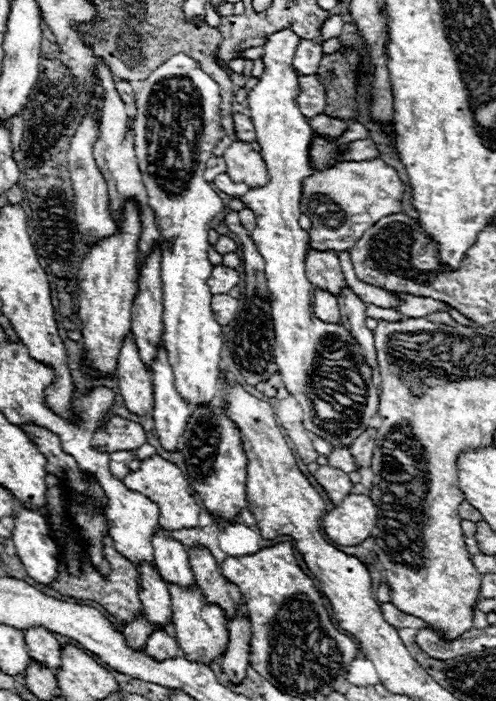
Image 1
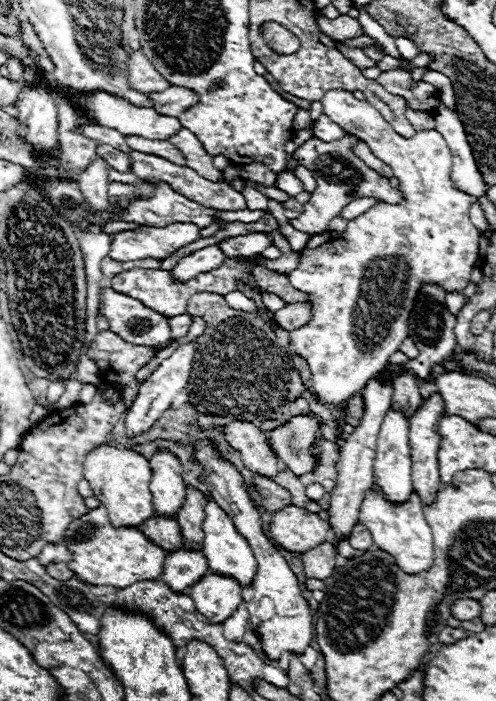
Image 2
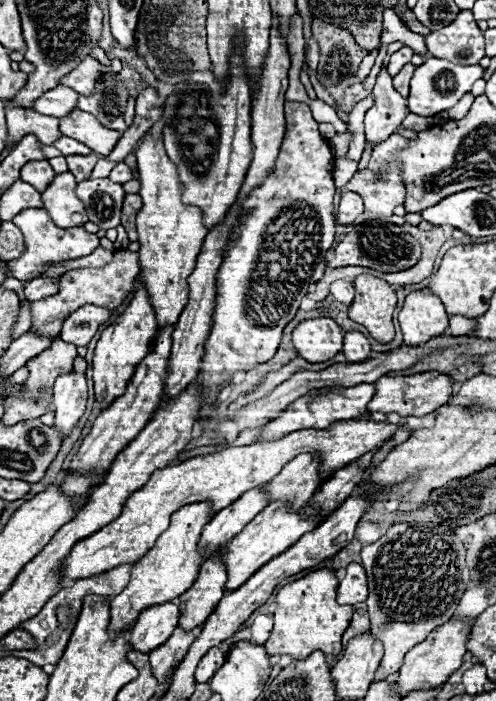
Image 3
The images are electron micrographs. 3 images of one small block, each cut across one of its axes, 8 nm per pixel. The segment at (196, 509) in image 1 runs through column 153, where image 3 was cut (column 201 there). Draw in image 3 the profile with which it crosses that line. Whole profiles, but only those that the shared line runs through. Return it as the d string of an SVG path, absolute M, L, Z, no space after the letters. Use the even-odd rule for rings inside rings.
M350 420L350 422L336 422L326 430L318 428L304 428L290 432L278 440L258 442L250 446L236 446L222 452L214 452L208 456L188 458L178 466L166 466L162 470L152 472L150 480L130 498L124 502L120 516L100 528L98 532L78 540L70 554L60 564L60 578L62 580L78 580L82 576L96 576L102 572L112 570L120 564L134 564L138 562L150 548L154 548L160 532L168 528L170 516L192 502L212 502L214 514L232 500L238 500L242 492L268 484L294 456L302 452L316 452L322 456L322 472L336 472L338 468L358 460L362 454L374 450L378 444L386 442L394 436L400 424L390 424L388 420L374 422L374 420Z

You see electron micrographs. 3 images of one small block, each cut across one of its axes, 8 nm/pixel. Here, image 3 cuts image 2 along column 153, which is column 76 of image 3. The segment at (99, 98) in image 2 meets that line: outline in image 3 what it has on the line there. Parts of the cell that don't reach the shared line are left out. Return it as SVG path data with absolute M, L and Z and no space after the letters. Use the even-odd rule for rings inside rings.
M78 108L60 118L60 132L70 138L76 138L78 142L86 144L88 148L92 148L102 156L110 152L110 148L114 148L114 144L120 138L118 130L102 126L94 116Z

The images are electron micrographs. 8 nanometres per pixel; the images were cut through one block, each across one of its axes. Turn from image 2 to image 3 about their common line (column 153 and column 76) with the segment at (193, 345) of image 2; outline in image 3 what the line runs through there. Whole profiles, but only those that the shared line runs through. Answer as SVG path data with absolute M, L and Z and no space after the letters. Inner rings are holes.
M62 374L54 384L54 428L66 438L86 410L86 376L84 374Z

